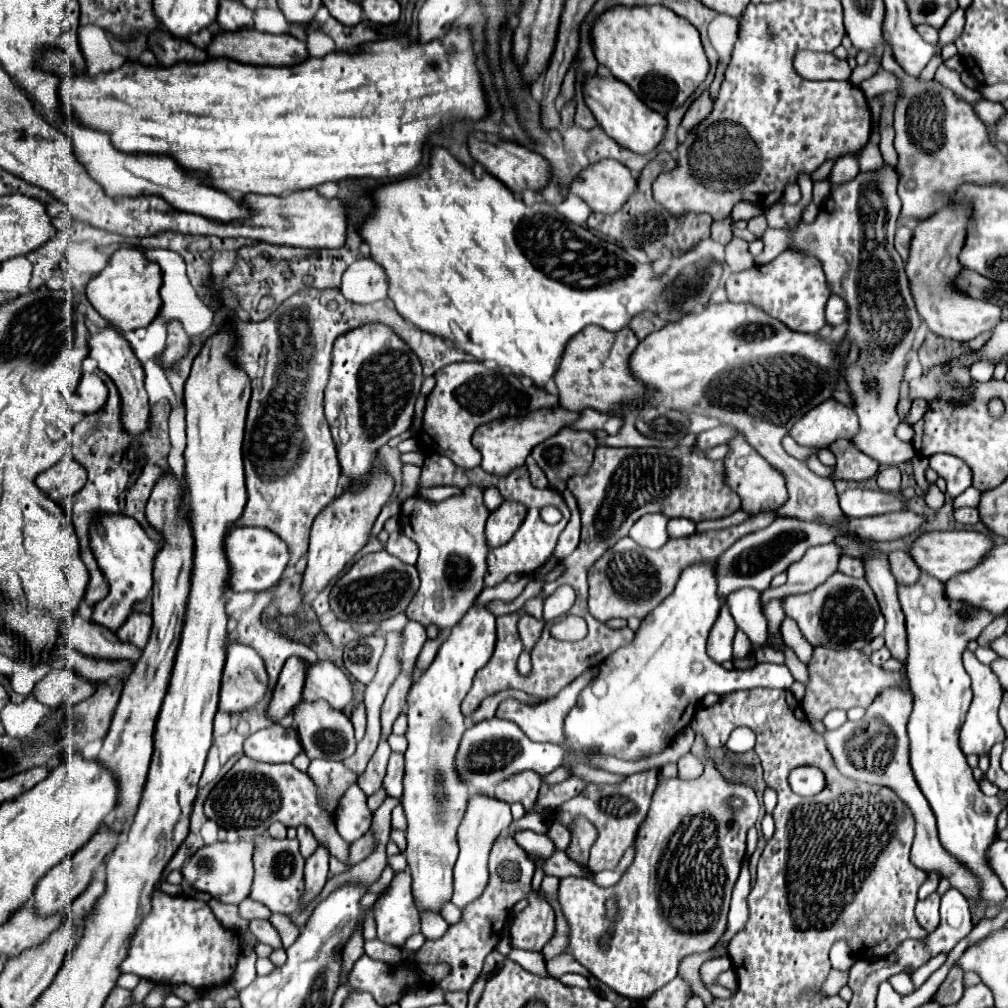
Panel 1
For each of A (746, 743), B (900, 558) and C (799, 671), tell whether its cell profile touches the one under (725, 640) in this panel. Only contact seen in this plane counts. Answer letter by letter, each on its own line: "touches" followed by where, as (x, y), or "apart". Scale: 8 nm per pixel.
A: apart
B: apart
C: apart

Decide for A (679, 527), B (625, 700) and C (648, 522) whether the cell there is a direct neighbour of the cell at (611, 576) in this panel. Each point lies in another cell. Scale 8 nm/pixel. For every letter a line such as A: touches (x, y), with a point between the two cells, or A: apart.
A: touches (683, 536)
B: touches (675, 585)
C: touches (647, 547)

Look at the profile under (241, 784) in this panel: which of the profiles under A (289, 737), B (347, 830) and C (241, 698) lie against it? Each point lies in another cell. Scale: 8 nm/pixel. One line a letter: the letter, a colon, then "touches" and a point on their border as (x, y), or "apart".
A: touches (265, 761)
B: touches (340, 835)
C: apart

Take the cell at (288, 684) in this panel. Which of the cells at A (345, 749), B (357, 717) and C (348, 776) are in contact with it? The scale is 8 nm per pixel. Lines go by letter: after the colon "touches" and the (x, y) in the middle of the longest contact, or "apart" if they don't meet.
A: touches (294, 708)
B: apart
C: apart

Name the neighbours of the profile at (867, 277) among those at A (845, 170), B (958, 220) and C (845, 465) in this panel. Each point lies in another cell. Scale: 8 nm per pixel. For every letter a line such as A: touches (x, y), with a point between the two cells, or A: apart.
A: touches (846, 181)
B: touches (910, 289)
C: touches (865, 453)

